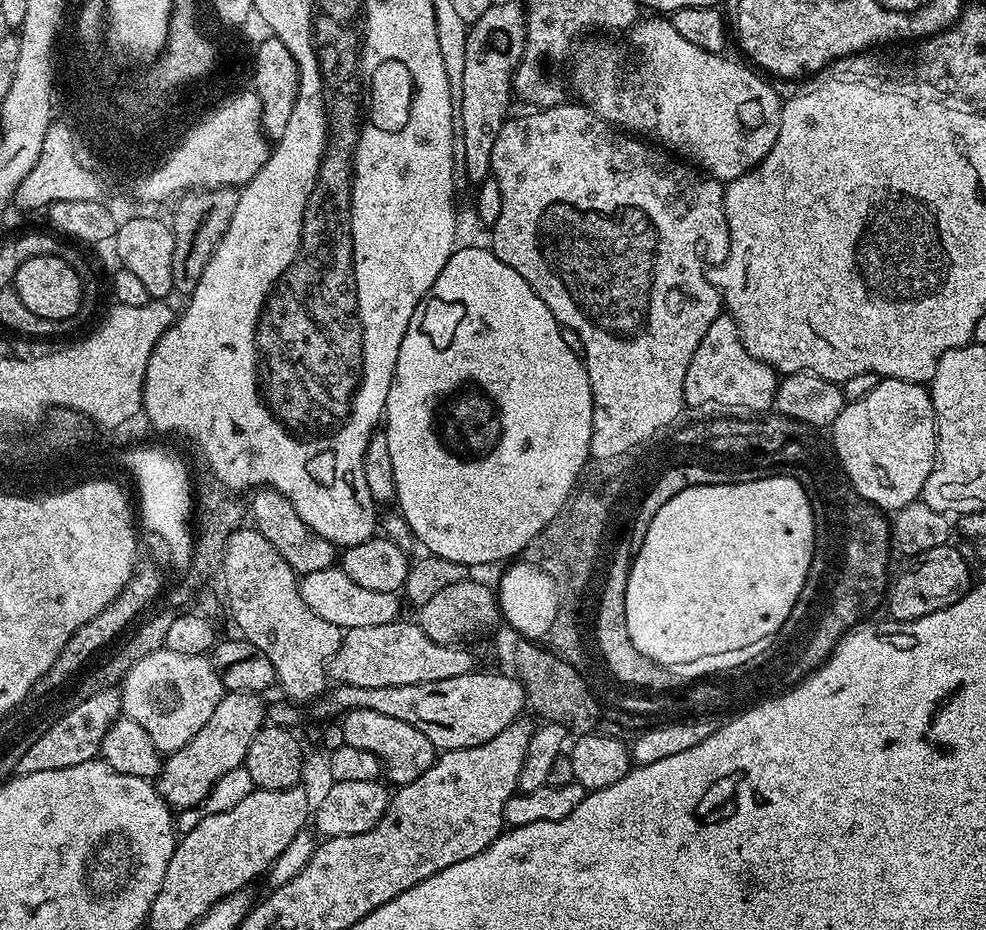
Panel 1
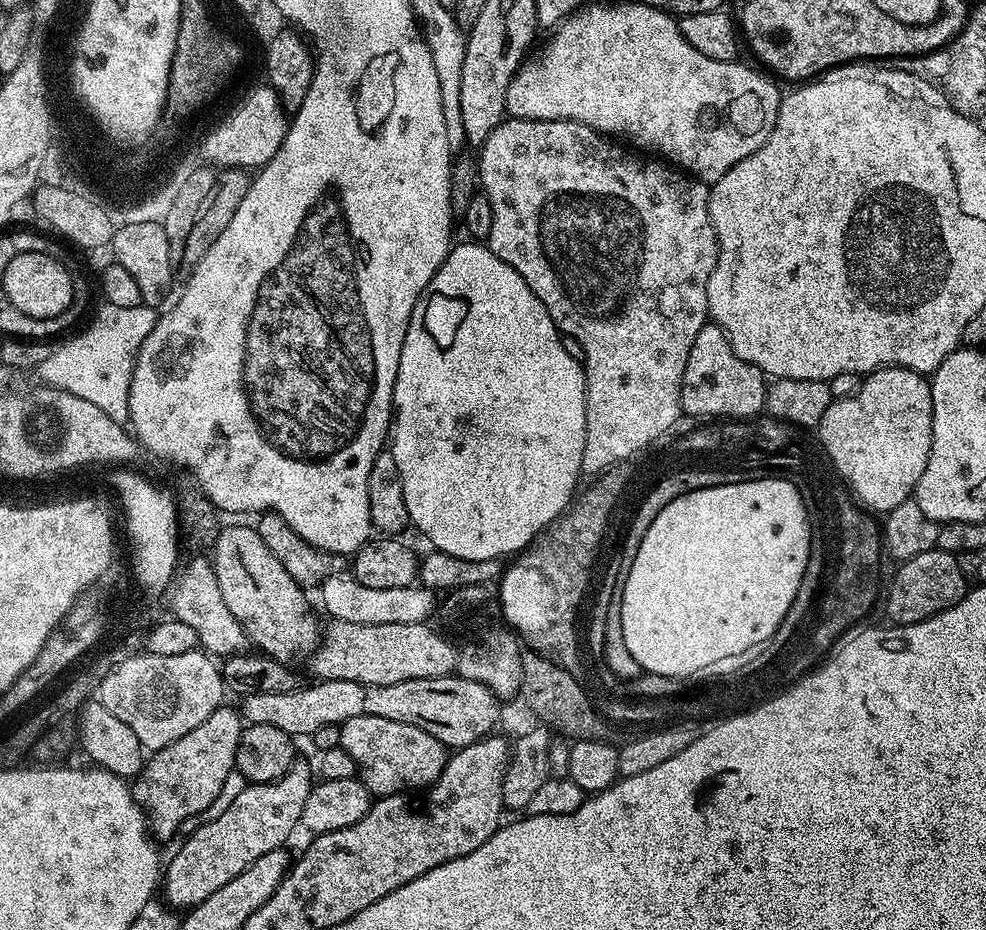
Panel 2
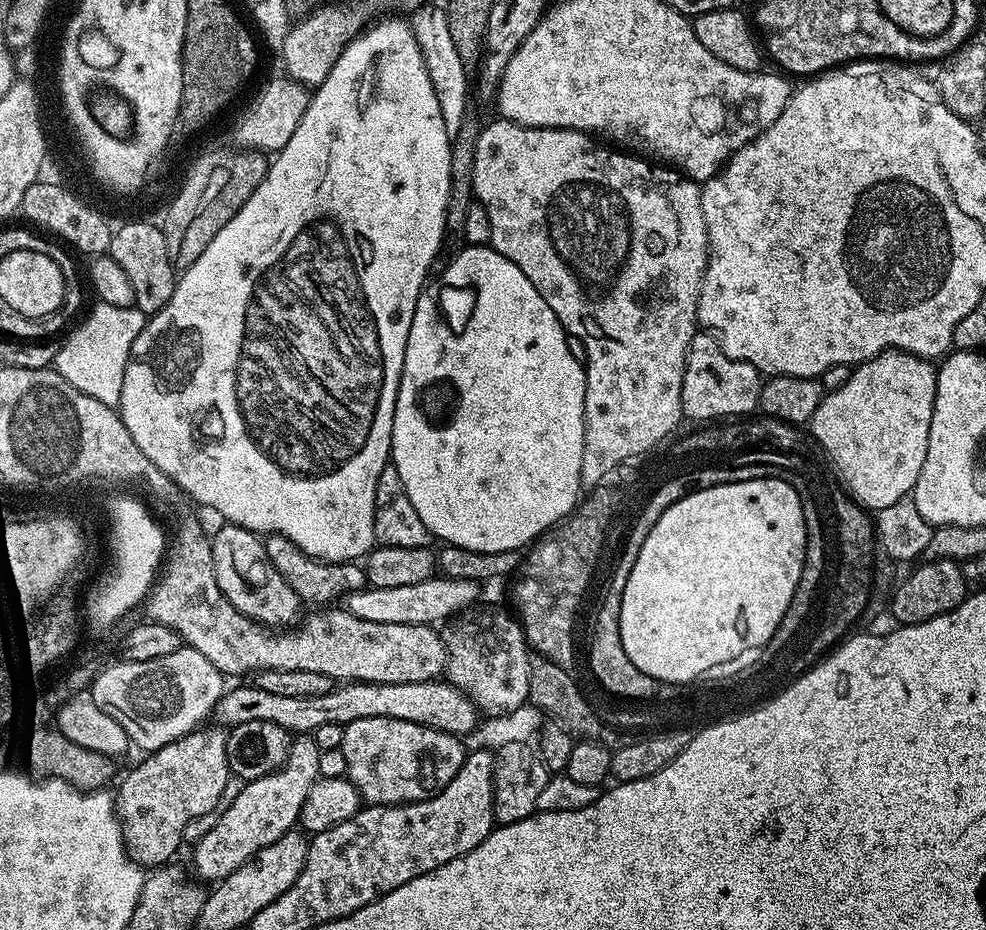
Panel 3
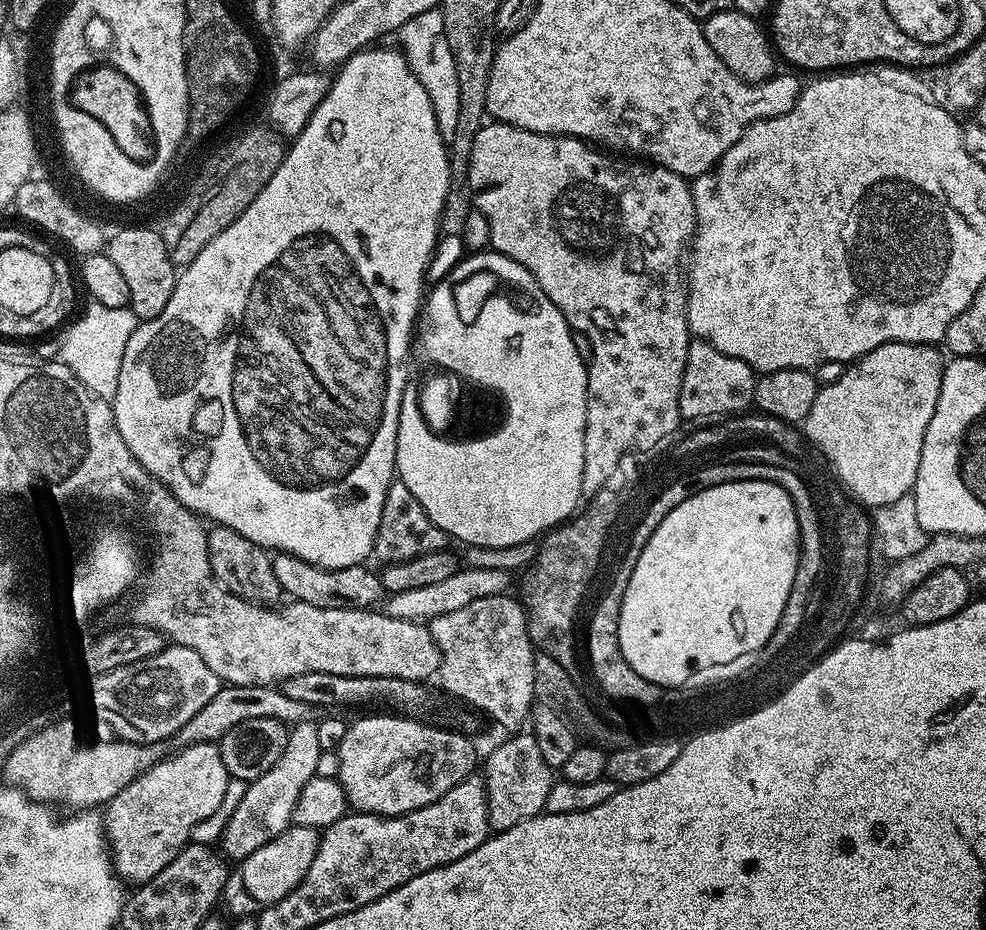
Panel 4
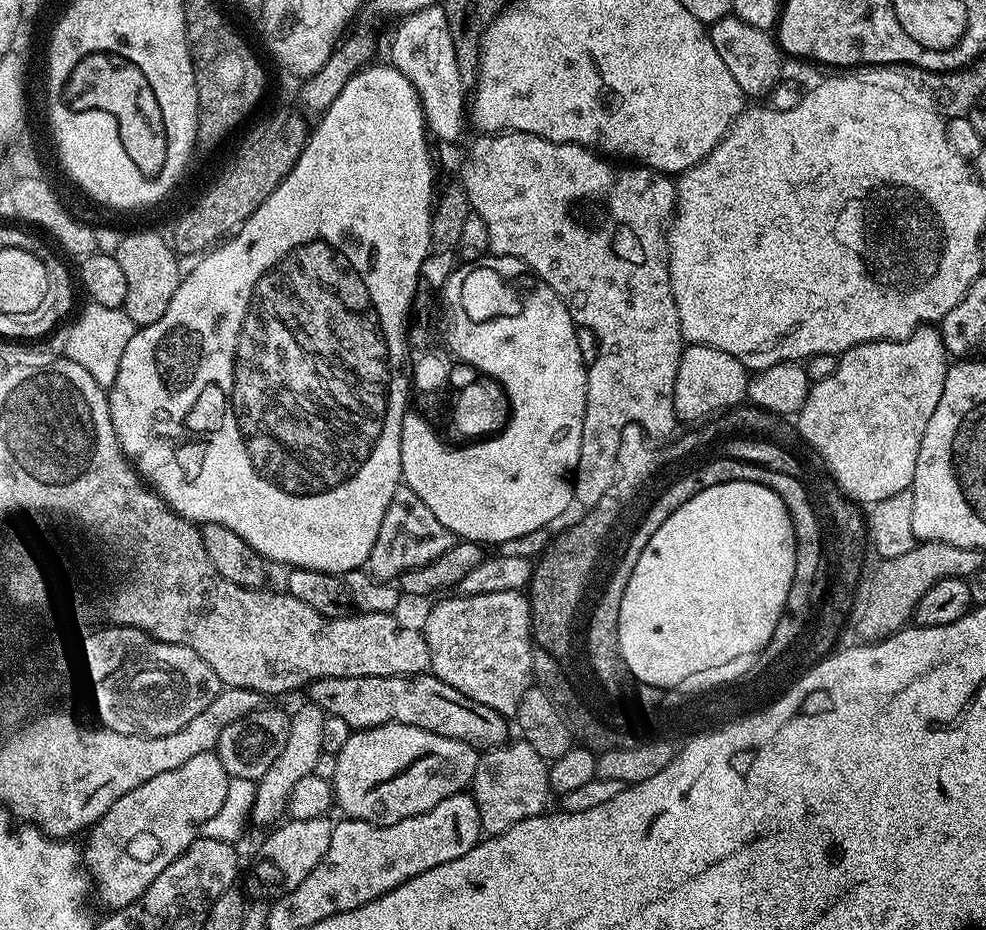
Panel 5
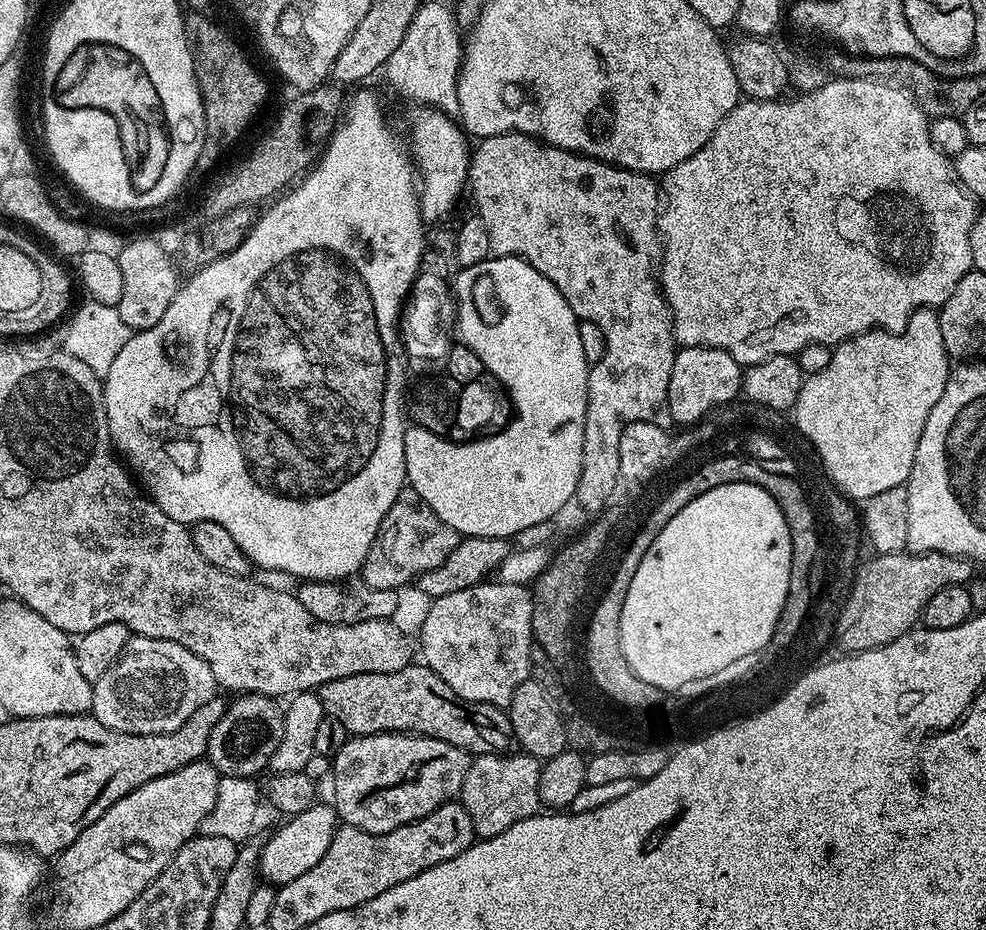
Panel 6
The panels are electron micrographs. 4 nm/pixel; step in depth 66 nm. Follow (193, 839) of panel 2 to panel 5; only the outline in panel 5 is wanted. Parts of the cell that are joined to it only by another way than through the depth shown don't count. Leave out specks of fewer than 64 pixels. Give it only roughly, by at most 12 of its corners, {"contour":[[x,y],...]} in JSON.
{"contour":[[307,702],[262,774],[253,825],[285,819],[290,790],[313,775],[324,744],[324,711]]}

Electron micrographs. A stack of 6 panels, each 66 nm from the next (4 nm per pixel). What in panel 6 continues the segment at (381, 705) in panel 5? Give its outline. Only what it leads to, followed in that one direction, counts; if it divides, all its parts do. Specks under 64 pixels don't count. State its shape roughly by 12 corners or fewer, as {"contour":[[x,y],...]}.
{"contour":[[423,663],[315,689],[352,736],[406,732],[473,757],[513,747],[507,711]]}

